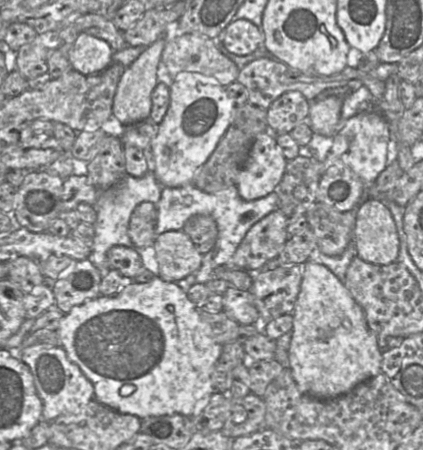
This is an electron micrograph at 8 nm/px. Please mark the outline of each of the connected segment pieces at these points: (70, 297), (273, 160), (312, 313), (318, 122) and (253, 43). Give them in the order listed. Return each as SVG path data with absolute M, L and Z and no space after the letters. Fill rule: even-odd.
M88 258L76 262L64 276L48 283L55 296L55 304L67 314L73 307L99 297L102 275Z
M271 131L258 134L249 153L248 162L238 176L236 188L240 197L245 201L254 201L275 191L285 173L286 162L276 142L276 135Z
M308 261L301 268L300 291L292 313L287 368L303 394L321 401L331 400L348 393L360 383L380 374L382 352L376 334L366 322L362 308L352 298L344 283L323 264Z
M318 97L310 103L307 122L313 133L333 137L341 119L343 98Z
M235 18L218 37L232 54L246 56L254 53L261 43L260 31L249 20Z

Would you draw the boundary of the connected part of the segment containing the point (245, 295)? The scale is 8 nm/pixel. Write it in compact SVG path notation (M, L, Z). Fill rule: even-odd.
M228 287L223 295L222 306L225 314L240 325L260 324L250 290Z

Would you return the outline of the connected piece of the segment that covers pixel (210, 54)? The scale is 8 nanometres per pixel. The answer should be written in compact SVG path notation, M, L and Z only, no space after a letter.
M184 34L166 41L161 62L167 66L174 79L180 72L195 72L216 79L223 87L237 81L239 68L228 56L224 55L212 39L201 34Z

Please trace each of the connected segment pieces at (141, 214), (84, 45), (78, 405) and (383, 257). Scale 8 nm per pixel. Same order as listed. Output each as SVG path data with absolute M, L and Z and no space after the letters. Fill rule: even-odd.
M151 202L139 204L130 219L128 234L136 249L153 246L156 238L158 210Z
M82 32L69 49L68 59L72 69L84 75L93 75L102 72L113 62L113 52L105 40Z
M32 345L18 351L18 357L29 367L43 404L42 420L52 422L65 414L78 414L95 399L92 382L67 356L60 346Z
M368 199L357 208L353 242L357 256L368 263L397 262L400 249L397 228L382 201Z

